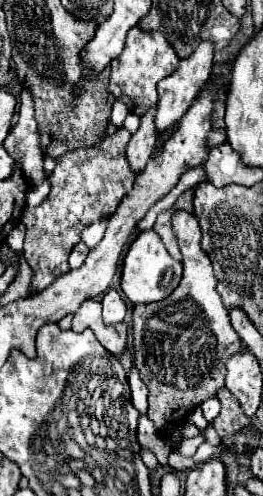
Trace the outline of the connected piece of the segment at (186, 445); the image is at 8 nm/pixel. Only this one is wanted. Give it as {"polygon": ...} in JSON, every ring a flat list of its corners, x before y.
{"polygon":[[198,435,194,439,182,439,182,445,178,447,178,453,186,455,186,457,192,457,196,453,196,449,200,447,200,443,204,443,204,437]]}

